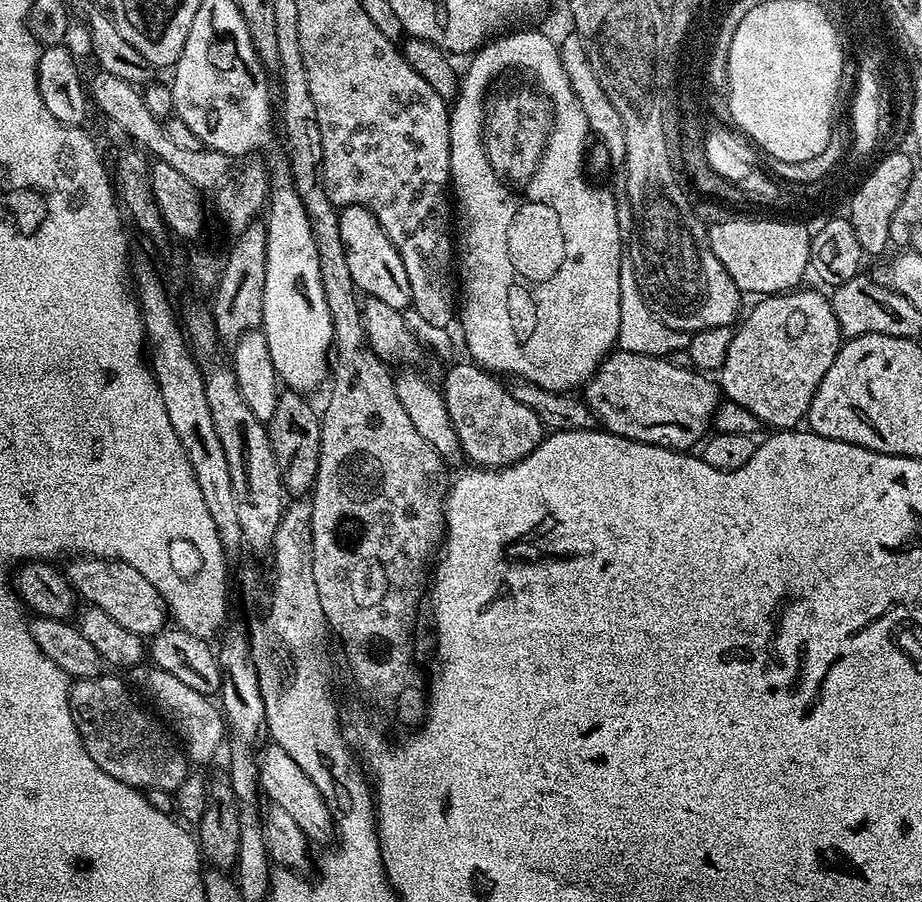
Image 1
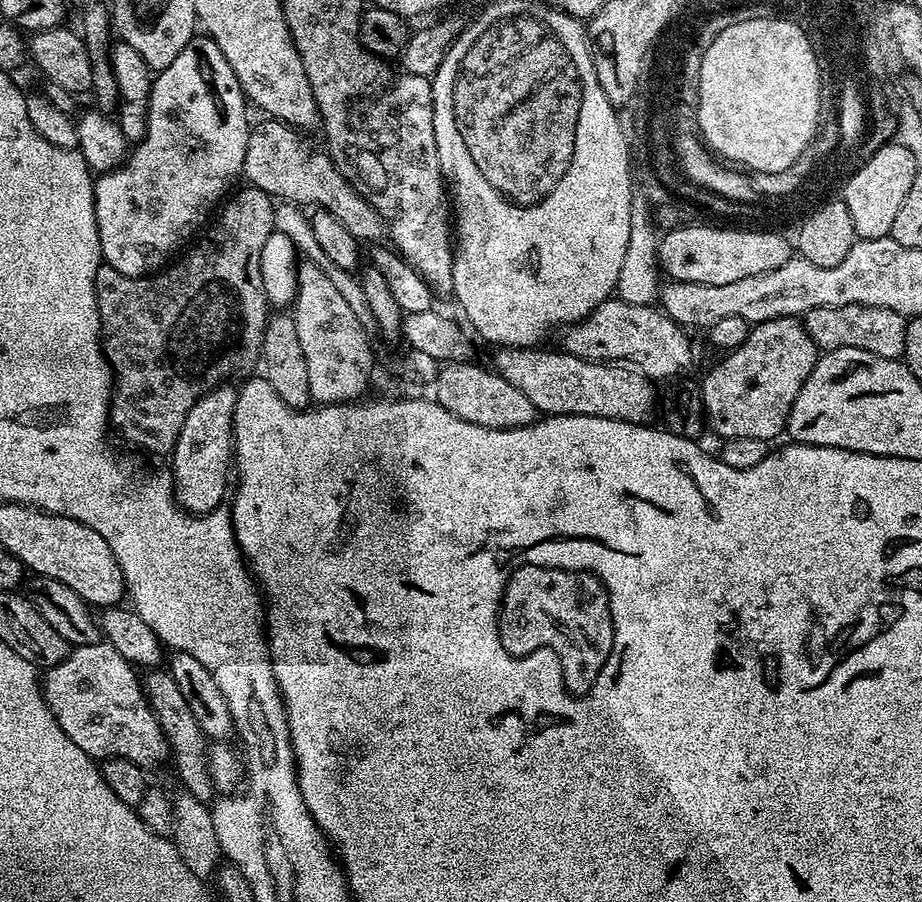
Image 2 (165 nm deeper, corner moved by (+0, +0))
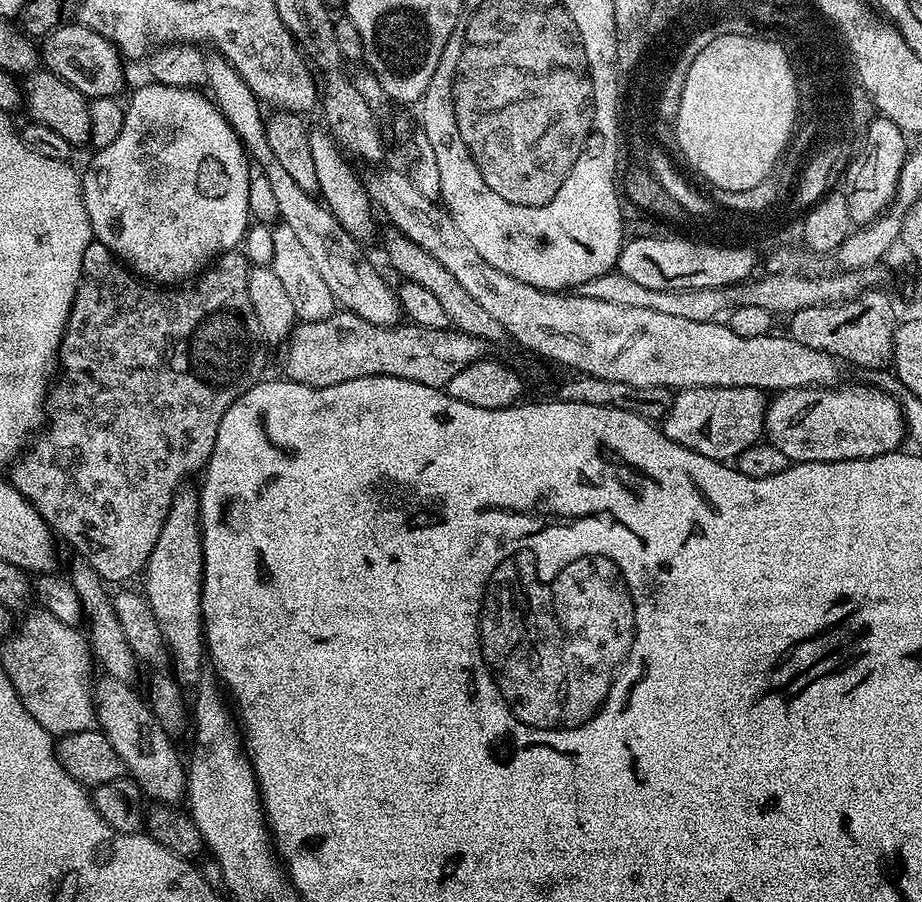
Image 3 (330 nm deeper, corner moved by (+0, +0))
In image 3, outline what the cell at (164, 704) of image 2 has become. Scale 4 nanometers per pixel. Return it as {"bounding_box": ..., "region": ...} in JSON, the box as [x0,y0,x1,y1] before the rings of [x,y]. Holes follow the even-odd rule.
{"bounding_box":[70,558,138,682],"region":[[[76,558],[73,561],[70,583],[74,594],[78,596],[82,613],[82,624],[86,629],[88,647],[92,649],[93,661],[99,667],[100,664],[104,667],[102,672],[105,676],[112,676],[116,680],[125,682],[135,681],[138,661],[126,642],[126,634],[122,634],[122,626],[118,623],[118,616],[114,614],[112,596],[110,592],[104,589],[107,588],[105,581],[101,580],[96,571],[90,565],[84,563],[83,560]]]}

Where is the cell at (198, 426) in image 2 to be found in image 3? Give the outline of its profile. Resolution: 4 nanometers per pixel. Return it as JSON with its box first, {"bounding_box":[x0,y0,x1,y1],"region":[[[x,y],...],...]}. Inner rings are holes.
{"bounding_box":[142,486,204,686],"region":[[[188,486],[181,487],[177,491],[176,495],[172,497],[172,505],[170,510],[166,514],[166,518],[162,522],[160,527],[160,533],[158,534],[158,542],[154,542],[154,550],[150,550],[148,555],[148,560],[144,564],[144,571],[142,573],[142,581],[144,580],[144,588],[142,587],[142,595],[145,600],[147,600],[150,610],[156,622],[158,624],[158,630],[162,634],[164,639],[163,647],[166,649],[167,655],[170,657],[170,664],[172,660],[172,669],[170,669],[171,675],[174,677],[177,684],[181,686],[187,686],[187,684],[192,684],[191,686],[197,685],[200,678],[200,656],[202,660],[202,655],[204,652],[203,641],[202,641],[202,621],[200,618],[200,581],[204,573],[204,552],[200,549],[200,497],[195,491],[192,492],[188,489]]]}

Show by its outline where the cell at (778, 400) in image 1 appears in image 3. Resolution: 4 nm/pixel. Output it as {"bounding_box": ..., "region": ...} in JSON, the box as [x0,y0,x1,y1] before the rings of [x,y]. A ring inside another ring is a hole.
{"bounding_box":[662,388,770,462],"region":[[[682,388],[673,395],[662,430],[670,442],[711,460],[732,462],[742,450],[761,443],[770,400],[758,388]]]}

